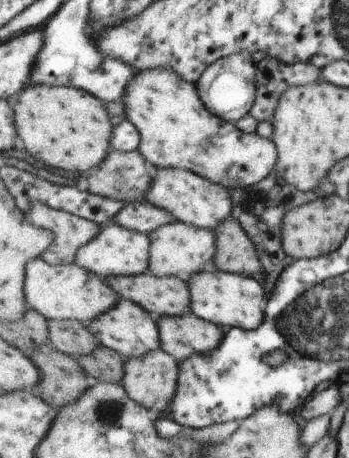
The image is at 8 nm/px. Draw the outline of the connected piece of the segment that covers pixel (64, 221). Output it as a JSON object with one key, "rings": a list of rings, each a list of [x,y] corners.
{"rings":[[[34,202],[28,218],[34,225],[55,233],[56,241],[42,255],[53,266],[74,264],[77,251],[94,240],[102,228],[92,220],[50,207],[46,202]]]}

